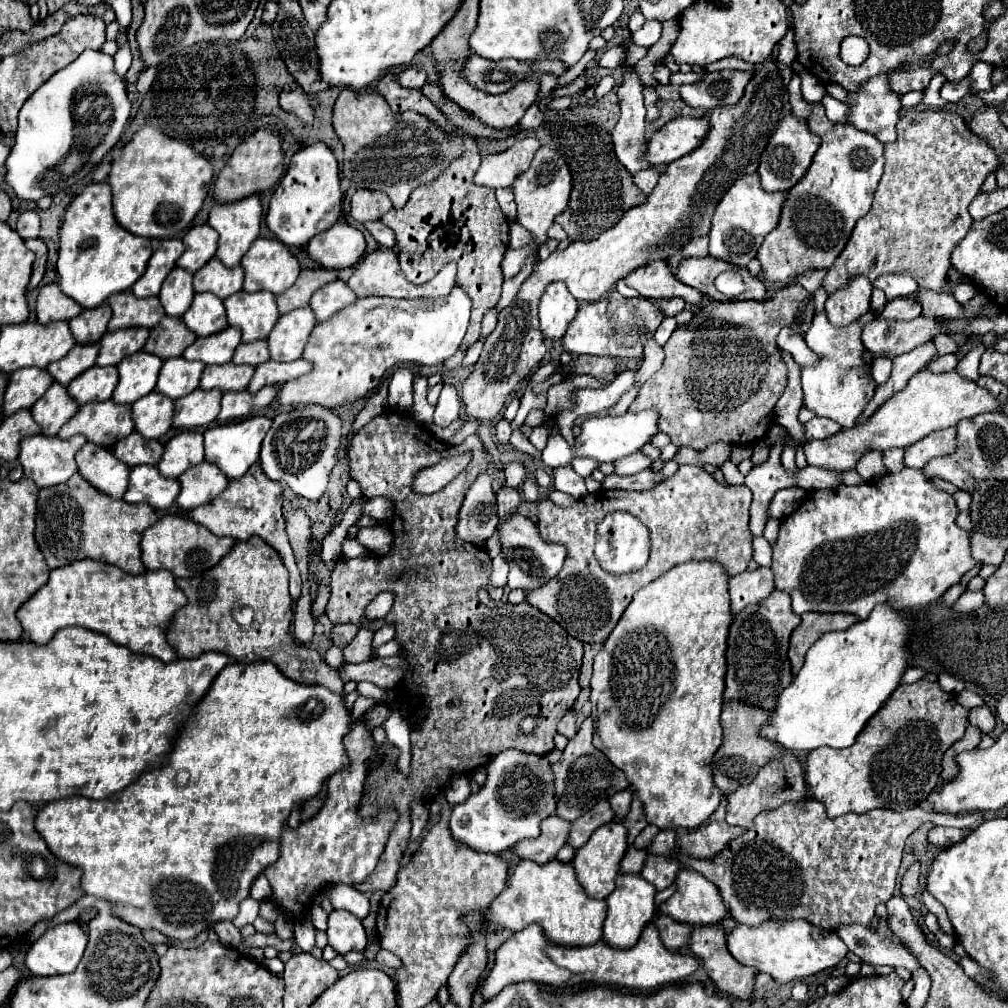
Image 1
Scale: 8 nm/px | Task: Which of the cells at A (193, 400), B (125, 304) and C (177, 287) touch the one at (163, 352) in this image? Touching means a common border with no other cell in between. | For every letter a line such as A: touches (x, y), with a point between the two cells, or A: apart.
A: apart
B: touches (157, 323)
C: touches (173, 316)

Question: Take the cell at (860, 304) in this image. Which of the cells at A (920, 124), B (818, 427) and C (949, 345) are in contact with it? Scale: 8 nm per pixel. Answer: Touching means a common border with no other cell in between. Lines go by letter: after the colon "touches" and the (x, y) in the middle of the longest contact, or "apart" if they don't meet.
A: touches (851, 280)
B: apart
C: apart

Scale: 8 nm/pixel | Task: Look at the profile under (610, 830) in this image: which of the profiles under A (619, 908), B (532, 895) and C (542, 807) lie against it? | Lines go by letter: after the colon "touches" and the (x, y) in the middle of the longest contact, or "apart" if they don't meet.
A: touches (615, 886)
B: touches (582, 885)
C: apart

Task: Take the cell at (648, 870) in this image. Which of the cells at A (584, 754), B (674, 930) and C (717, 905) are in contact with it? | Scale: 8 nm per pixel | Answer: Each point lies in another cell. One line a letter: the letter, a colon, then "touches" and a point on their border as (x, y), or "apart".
A: apart
B: apart
C: touches (676, 876)

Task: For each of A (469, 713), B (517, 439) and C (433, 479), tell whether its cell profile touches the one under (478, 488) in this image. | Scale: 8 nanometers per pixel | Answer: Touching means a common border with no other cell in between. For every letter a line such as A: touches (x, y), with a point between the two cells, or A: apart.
A: touches (459, 513)
B: apart
C: apart

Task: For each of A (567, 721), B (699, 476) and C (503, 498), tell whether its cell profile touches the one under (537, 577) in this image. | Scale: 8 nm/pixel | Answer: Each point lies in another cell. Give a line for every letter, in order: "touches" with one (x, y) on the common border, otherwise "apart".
A: apart
B: touches (552, 543)
C: touches (508, 517)

